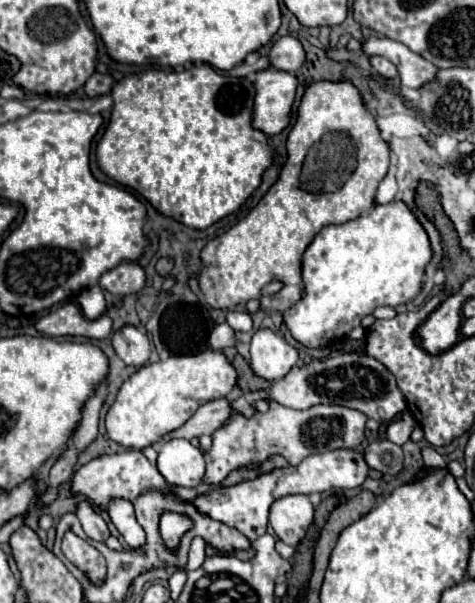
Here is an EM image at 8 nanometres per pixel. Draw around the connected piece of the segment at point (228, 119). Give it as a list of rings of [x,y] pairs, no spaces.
[[[195,65],[191,69],[183,69],[183,71],[175,71],[175,69],[145,69],[145,71],[137,71],[125,79],[121,79],[119,83],[113,85],[113,113],[111,113],[111,121],[109,121],[109,129],[103,133],[101,141],[97,143],[97,161],[99,167],[103,169],[105,175],[109,175],[111,179],[119,181],[125,187],[131,187],[135,191],[139,191],[143,197],[149,199],[149,203],[163,215],[173,217],[181,223],[185,223],[187,227],[193,229],[205,229],[209,225],[213,225],[215,221],[223,219],[225,215],[237,211],[247,197],[259,187],[263,173],[271,167],[273,163],[273,147],[269,145],[269,139],[265,137],[265,133],[257,133],[257,129],[253,129],[253,97],[255,97],[257,89],[253,85],[253,81],[247,79],[237,79],[237,77],[229,77],[229,75],[219,75],[211,65]]]

